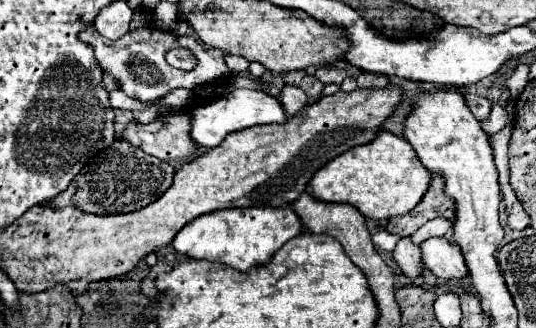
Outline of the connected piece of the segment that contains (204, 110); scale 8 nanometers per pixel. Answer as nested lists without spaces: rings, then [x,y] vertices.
[[[235,89],[229,91],[215,101],[209,101],[205,105],[199,105],[189,111],[191,115],[191,139],[199,147],[217,147],[229,133],[241,131],[253,125],[263,125],[263,123],[285,123],[287,115],[283,111],[283,105],[279,99],[267,95],[265,91],[253,91],[253,89]]]

